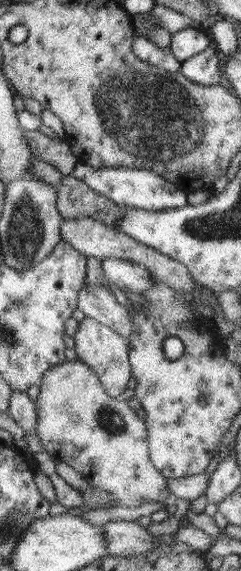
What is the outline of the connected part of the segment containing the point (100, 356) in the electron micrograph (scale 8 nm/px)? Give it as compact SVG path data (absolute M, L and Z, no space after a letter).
M85 317L79 323L75 336L77 359L87 364L97 375L107 395L117 398L125 392L133 372L128 360L128 341L113 329Z

